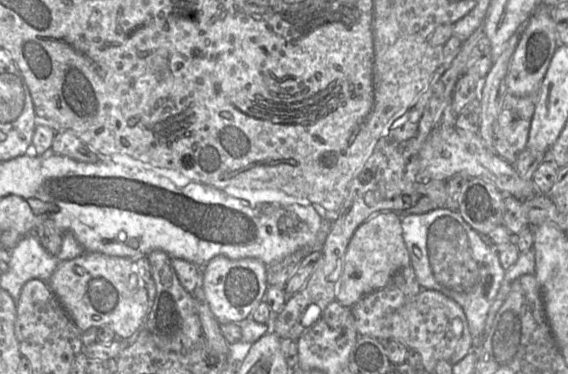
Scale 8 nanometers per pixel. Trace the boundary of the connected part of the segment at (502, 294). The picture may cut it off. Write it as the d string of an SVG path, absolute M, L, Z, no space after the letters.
M533 248L524 252L520 252L515 264L505 271L501 287L499 288L496 298L487 314L485 321L485 334L489 332L498 310L503 305L510 291L513 281L525 274L535 275L535 251Z

